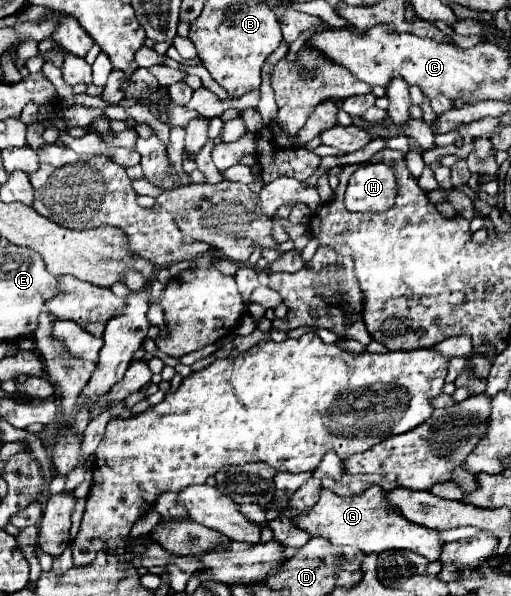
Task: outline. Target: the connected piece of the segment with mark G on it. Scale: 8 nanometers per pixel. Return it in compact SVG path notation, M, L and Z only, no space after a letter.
M371 486L359 496L339 496L323 488L317 504L293 516L291 522L297 530L305 530L311 538L325 538L335 546L357 546L363 550L363 554L381 554L385 550L405 548L433 562L437 560L443 544L435 530L411 524L405 518L397 516L397 512L389 512L389 508L385 508L385 492L379 486Z

